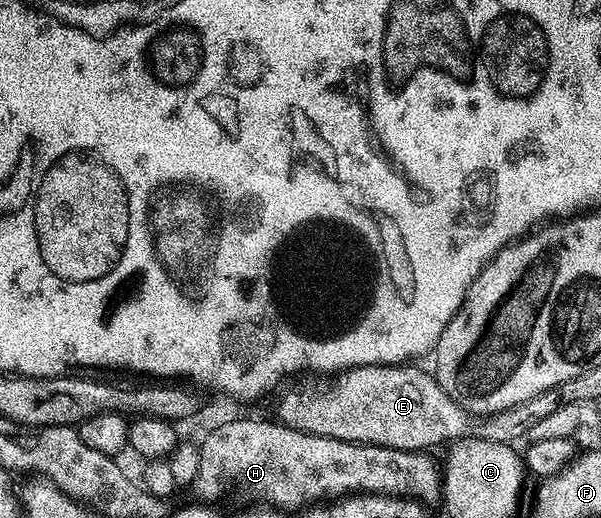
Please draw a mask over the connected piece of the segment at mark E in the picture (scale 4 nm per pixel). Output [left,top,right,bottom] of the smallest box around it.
[280,364,562,451]

